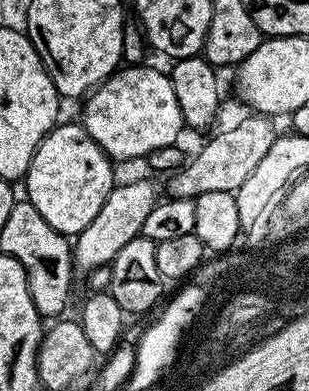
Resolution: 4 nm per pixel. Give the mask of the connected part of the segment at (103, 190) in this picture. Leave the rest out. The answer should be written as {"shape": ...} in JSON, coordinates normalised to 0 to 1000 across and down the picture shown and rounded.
{"shape":[[[252,309],[181,317],[172,330],[133,358],[120,389],[107,389],[107,409],[87,432],[81,473],[87,473],[84,504],[159,563],[159,573],[188,598],[207,604],[239,604],[275,583],[288,583],[288,570],[314,542],[327,542],[327,522],[353,501],[353,491],[375,473],[379,458],[359,437],[362,407],[346,402],[346,391],[327,381],[288,348],[288,338]]]}

